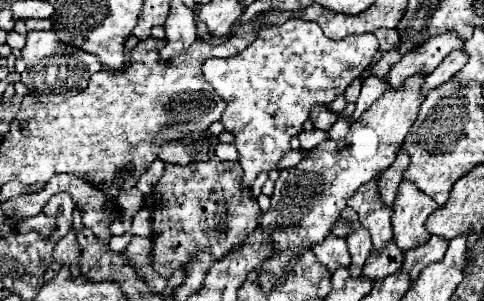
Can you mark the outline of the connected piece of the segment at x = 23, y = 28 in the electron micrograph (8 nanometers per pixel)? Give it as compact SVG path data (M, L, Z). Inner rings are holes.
M24 18L24 20L18 20L16 22L16 30L26 36L28 32L32 30L50 30L52 28L52 20L34 20L34 18Z

